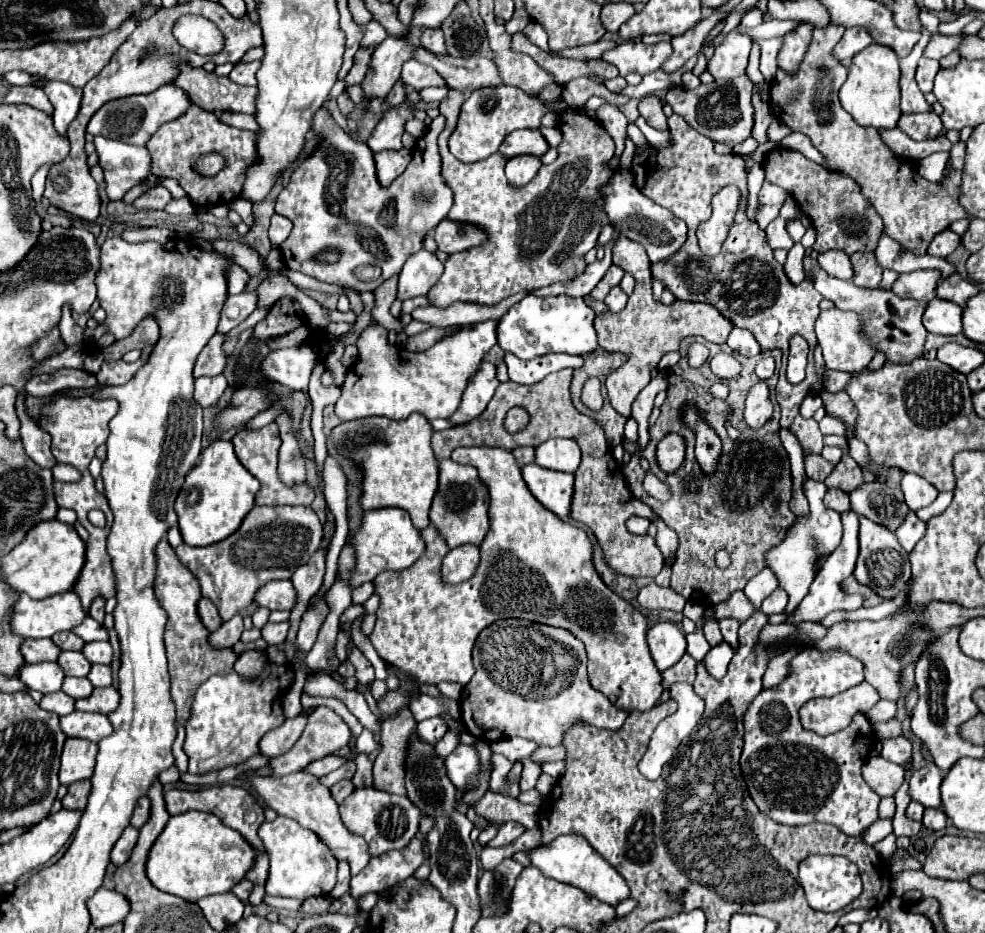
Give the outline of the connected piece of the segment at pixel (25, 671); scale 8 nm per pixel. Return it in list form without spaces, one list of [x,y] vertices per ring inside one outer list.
[[[58,663],[24,665],[20,671],[20,681],[40,693],[58,691],[62,687],[62,679],[64,679],[64,673]]]

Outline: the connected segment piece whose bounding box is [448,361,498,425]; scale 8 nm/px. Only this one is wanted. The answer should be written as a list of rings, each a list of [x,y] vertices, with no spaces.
[[[482,361],[478,371],[468,379],[460,407],[456,409],[456,413],[452,417],[448,417],[448,421],[452,425],[460,425],[460,423],[468,423],[474,417],[478,417],[486,409],[496,387],[498,387],[496,367],[488,361]]]

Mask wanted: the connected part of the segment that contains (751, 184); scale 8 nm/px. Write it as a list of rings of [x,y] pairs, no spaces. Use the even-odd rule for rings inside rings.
[[[754,165],[748,173],[748,191],[750,191],[750,199],[748,199],[748,217],[754,219],[754,211],[758,205],[758,191],[764,183],[764,171],[762,165]]]

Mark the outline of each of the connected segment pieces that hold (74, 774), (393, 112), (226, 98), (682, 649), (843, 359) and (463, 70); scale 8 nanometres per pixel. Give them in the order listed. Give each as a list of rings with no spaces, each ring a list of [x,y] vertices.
[[[66,739],[62,751],[62,767],[60,767],[60,783],[70,787],[76,781],[90,779],[94,773],[98,745],[84,739]]]
[[[402,101],[396,107],[390,107],[382,119],[378,121],[378,125],[374,127],[370,139],[368,139],[368,147],[376,153],[376,151],[384,151],[384,149],[400,149],[400,137],[404,133],[404,123],[414,119],[414,111],[416,107],[408,101]]]
[[[188,63],[178,67],[180,73],[172,81],[174,87],[182,89],[192,103],[208,111],[230,109],[234,113],[254,113],[258,87],[244,87],[232,83],[228,77],[218,77],[202,67],[192,67]]]
[[[660,621],[648,629],[648,647],[658,671],[666,671],[686,653],[686,635],[674,623]]]
[[[838,309],[820,313],[816,321],[816,337],[828,369],[856,373],[872,361],[874,349],[860,341],[858,327],[860,319],[856,319],[856,313]]]
[[[418,47],[412,51],[412,57],[424,65],[432,65],[444,77],[448,87],[458,89],[462,93],[502,83],[496,73],[496,65],[480,55],[454,59],[450,55],[436,55],[424,47]]]

